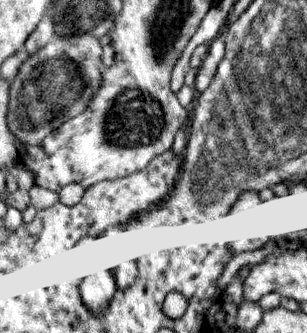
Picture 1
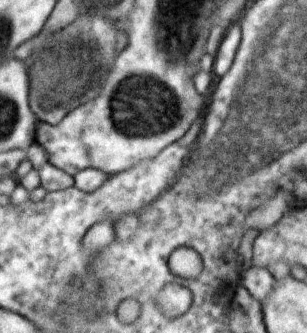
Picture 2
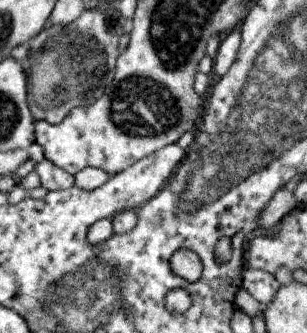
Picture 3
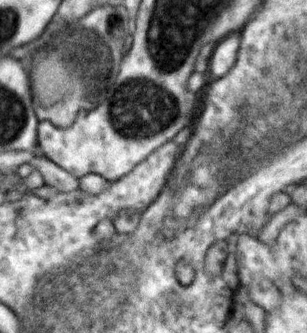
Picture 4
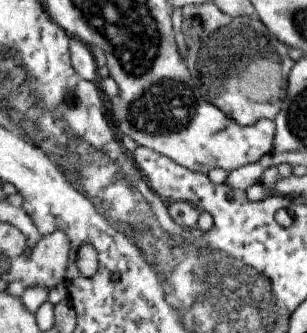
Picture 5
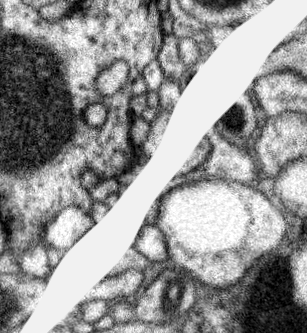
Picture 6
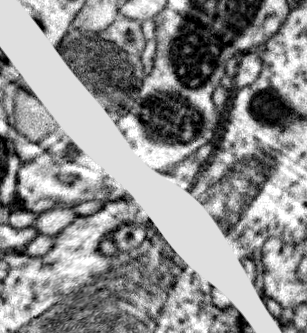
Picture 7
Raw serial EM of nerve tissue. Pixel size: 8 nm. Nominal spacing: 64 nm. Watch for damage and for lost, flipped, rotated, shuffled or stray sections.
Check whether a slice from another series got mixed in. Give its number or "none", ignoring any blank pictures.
6

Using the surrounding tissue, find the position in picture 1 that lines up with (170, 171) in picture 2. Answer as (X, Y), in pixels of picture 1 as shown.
(153, 186)

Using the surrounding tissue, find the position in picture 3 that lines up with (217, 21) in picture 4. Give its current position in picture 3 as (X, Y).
(221, 21)

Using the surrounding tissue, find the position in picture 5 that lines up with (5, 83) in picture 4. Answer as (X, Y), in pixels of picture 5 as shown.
(306, 83)

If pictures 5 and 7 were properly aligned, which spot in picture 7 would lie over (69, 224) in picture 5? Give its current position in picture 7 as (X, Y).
(268, 230)

